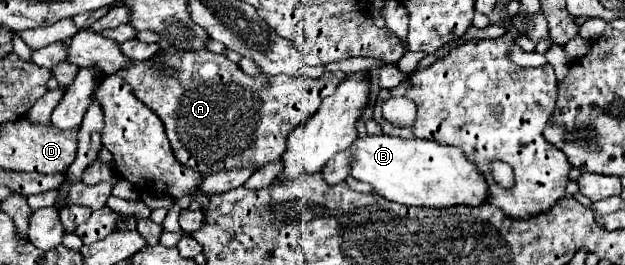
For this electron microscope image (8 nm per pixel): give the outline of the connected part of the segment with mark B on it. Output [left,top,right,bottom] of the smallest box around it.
[350,136,486,208]

